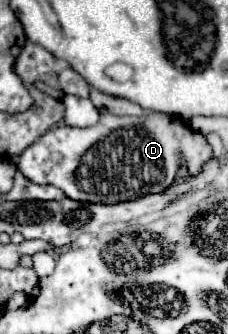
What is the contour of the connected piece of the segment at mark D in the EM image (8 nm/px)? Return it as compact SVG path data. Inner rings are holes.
M102 111L94 127L56 125L18 157L16 167L32 183L54 185L70 199L112 205L164 191L176 179L180 157L188 161L190 173L198 173L200 165L212 157L204 135L190 129L182 119L166 113L116 117Z

